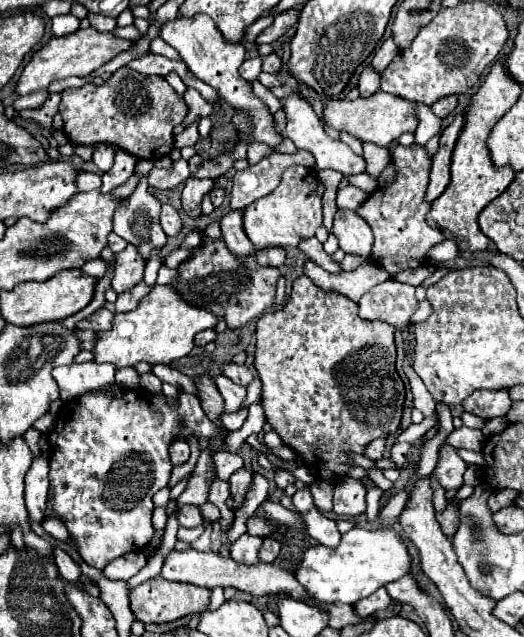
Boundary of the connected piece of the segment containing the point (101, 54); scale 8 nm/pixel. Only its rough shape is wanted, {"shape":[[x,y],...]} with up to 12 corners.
{"shape":[[95,28],[51,38],[17,84],[19,96],[89,76],[135,42]]}

